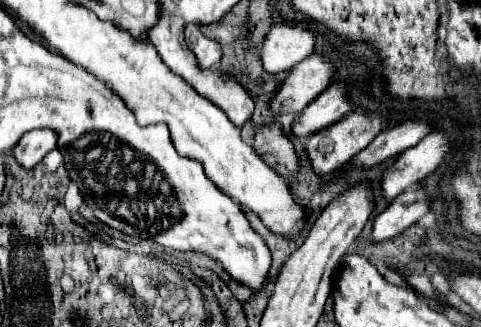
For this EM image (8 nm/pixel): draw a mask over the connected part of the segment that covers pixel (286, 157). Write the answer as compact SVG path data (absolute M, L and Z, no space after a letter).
M271 123L267 127L261 127L257 129L255 133L255 149L263 149L265 153L271 153L275 155L275 159L287 167L289 171L295 171L299 169L297 165L297 155L293 151L293 145L291 141L283 135L281 127L277 123Z

